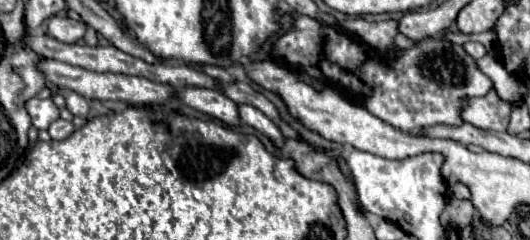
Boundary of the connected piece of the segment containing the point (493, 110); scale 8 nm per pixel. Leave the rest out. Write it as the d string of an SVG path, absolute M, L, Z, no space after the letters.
M495 88L483 96L483 98L467 98L465 106L461 108L461 116L465 122L489 128L489 130L507 130L509 118L511 118L511 102L501 100L495 92Z

